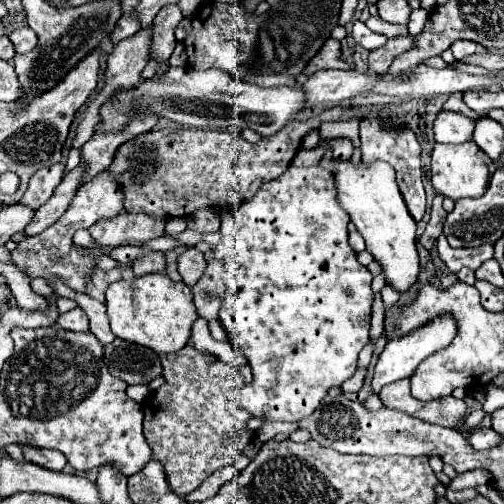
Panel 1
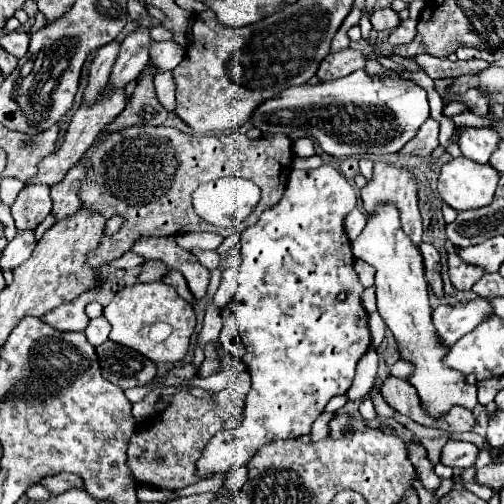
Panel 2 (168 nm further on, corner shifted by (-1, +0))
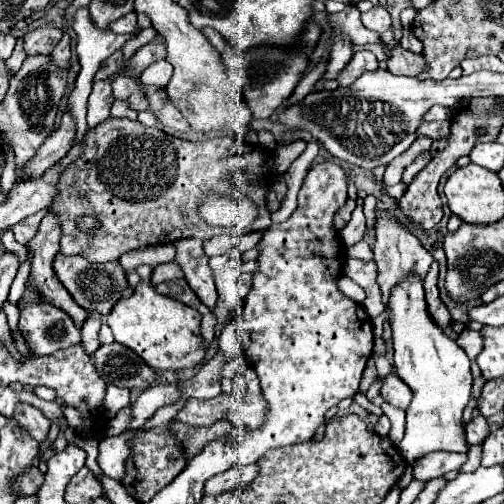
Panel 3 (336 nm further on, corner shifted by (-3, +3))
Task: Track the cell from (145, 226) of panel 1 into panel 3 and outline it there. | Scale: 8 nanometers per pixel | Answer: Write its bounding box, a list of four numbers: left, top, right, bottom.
[175,238,217,308]

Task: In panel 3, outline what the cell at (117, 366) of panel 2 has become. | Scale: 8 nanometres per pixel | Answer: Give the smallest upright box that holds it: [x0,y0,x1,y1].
[93,342,155,390]

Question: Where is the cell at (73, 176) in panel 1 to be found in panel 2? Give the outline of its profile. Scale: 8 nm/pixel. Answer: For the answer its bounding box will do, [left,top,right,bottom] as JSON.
[1,229,37,269]

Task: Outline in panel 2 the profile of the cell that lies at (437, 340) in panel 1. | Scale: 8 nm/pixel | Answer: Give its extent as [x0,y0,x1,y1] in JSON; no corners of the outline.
[433,297,493,347]

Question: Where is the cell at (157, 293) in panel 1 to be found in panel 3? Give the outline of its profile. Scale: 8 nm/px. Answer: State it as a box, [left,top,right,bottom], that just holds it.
[107,282,209,370]

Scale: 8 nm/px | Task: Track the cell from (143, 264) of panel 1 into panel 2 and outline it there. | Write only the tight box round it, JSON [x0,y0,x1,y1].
[139,259,167,283]

